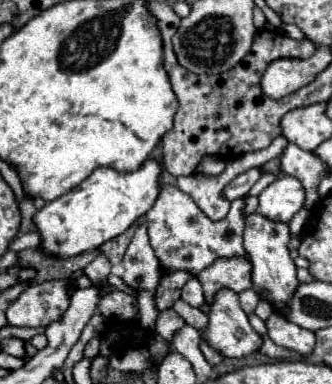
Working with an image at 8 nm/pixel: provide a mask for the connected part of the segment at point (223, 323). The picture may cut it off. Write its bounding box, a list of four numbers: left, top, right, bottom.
[200,291,262,357]

